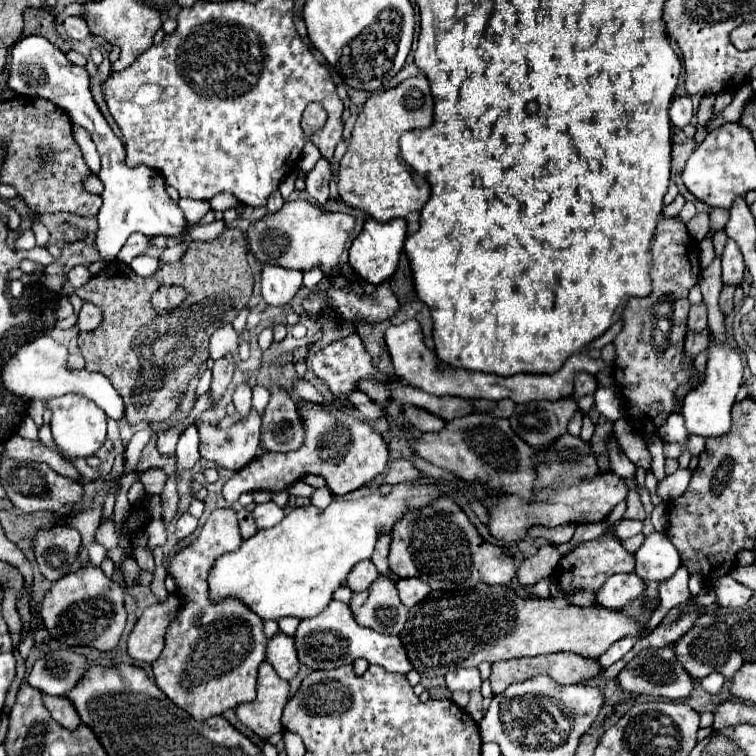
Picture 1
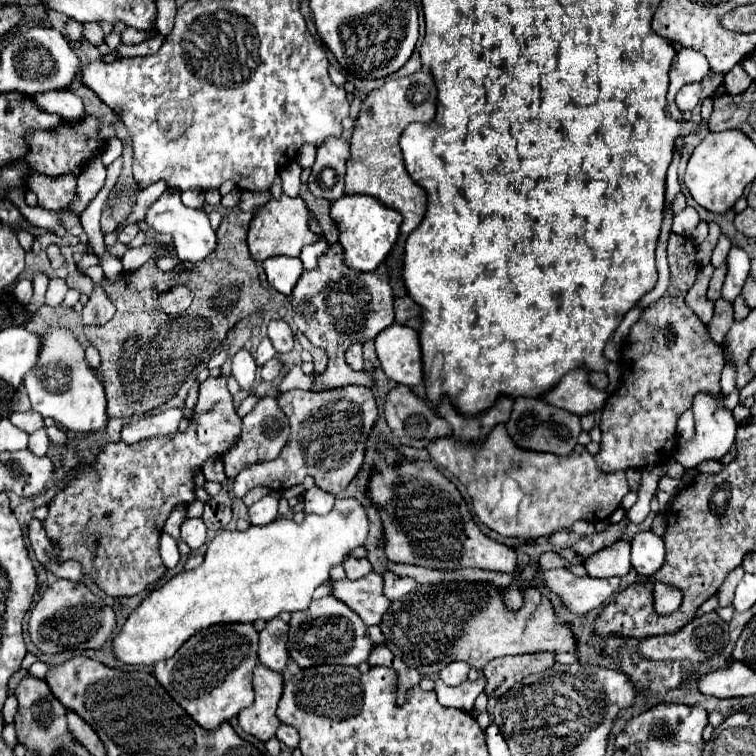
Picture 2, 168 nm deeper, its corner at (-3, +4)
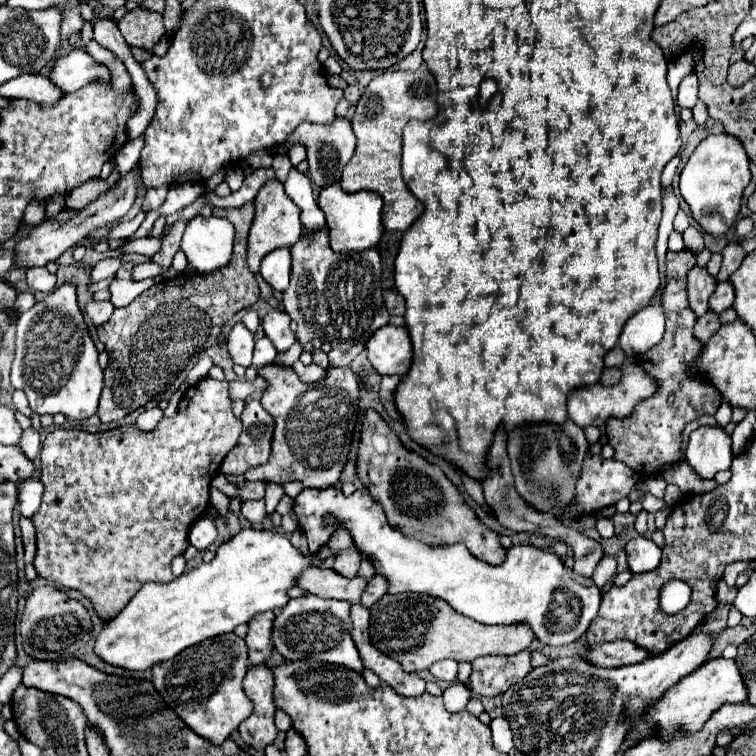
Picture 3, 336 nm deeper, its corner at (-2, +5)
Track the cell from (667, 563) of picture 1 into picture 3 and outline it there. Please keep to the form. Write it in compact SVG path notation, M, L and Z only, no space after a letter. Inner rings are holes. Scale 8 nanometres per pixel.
M638 536L626 544L626 556L628 556L628 570L632 574L640 574L650 572L660 564L662 550L650 538Z

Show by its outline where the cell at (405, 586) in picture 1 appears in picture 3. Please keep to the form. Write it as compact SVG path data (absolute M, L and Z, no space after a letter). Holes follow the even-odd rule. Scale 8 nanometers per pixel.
M376 574L376 576L372 576L372 578L368 580L366 590L364 590L364 596L360 598L360 602L362 602L366 608L370 608L376 600L380 600L380 598L386 594L386 590L388 590L388 582L386 582L386 578Z

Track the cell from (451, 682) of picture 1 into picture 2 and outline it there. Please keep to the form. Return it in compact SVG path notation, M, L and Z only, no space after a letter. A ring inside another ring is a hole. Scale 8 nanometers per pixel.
M457 661L457 663L451 663L451 665L443 667L439 675L447 685L453 687L453 685L459 685L461 681L467 681L469 669L471 669L471 665L465 665L463 661Z

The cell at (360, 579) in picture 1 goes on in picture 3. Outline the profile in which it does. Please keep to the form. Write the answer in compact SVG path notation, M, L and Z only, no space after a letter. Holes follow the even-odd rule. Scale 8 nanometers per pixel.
M348 548L348 550L342 550L340 554L336 554L332 570L336 570L338 574L342 574L346 578L354 578L360 568L360 562L362 562L360 552L356 548Z

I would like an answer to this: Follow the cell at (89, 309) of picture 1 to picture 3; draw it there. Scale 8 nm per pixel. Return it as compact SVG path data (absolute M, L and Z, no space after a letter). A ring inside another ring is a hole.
M90 302L86 306L86 314L92 318L92 322L96 326L106 324L110 320L110 316L112 316L112 310L114 310L112 302Z

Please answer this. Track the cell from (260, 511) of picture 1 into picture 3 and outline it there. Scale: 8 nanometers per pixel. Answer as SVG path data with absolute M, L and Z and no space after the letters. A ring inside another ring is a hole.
M246 500L244 502L244 518L248 522L262 522L266 516L266 508L264 508L264 500Z

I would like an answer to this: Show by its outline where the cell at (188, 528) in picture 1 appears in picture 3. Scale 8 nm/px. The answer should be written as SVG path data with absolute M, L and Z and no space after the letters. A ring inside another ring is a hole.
M200 518L200 520L194 522L194 526L192 526L192 530L190 530L190 544L192 544L196 550L204 552L204 550L216 540L216 536L218 536L218 530L216 530L214 520L210 520L210 518Z

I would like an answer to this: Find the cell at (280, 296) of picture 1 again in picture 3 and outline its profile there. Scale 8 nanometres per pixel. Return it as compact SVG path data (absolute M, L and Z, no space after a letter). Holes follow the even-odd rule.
M278 248L278 250L272 250L270 254L264 256L262 266L260 266L260 274L274 290L284 292L288 288L288 280L290 280L290 264L292 264L290 250Z

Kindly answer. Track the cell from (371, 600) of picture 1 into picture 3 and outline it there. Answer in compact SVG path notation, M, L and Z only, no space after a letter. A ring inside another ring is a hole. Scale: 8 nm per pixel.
M312 566L300 574L296 586L320 598L336 598L336 600L348 600L350 604L356 604L360 602L360 594L366 588L366 580L358 576L344 578L334 570L322 570Z

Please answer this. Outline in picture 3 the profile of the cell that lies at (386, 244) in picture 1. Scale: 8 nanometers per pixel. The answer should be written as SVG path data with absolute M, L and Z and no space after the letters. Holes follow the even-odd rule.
M330 184L328 188L320 190L318 206L326 214L326 224L330 230L330 246L334 252L348 252L348 250L364 250L372 248L380 242L384 226L382 226L382 200L376 192L354 192L348 194L340 188L340 184Z

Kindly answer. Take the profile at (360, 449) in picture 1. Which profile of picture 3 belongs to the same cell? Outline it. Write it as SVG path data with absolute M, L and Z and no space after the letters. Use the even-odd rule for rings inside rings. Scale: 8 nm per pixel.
M268 364L258 368L258 376L268 382L262 394L264 410L274 418L272 454L268 464L250 468L246 480L286 484L292 480L310 488L330 488L338 484L340 472L352 442L358 418L358 380L350 368L328 368L326 378L316 384L304 384L290 366Z

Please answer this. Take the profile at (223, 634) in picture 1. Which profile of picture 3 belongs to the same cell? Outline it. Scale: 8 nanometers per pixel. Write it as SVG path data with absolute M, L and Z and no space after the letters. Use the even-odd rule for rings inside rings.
M226 634L226 636L216 636L212 640L204 640L200 644L194 644L192 648L186 648L180 652L180 656L166 660L162 664L156 664L152 668L152 684L164 698L164 702L192 728L198 736L206 738L208 742L220 746L250 714L252 714L252 702L242 690L242 680L248 672L248 648L242 638L236 634Z

